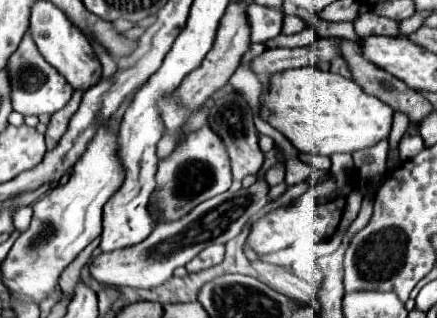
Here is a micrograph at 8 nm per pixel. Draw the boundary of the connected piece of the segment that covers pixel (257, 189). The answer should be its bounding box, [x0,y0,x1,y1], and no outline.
[91,181,269,289]

